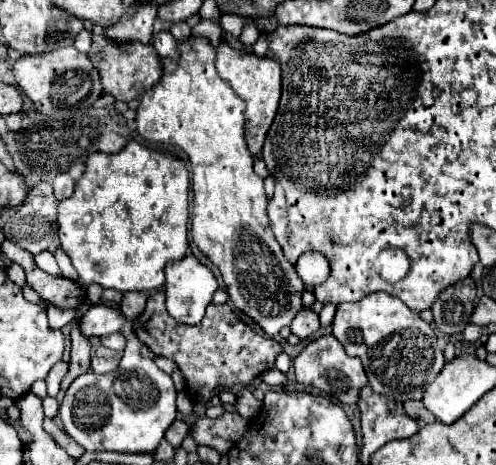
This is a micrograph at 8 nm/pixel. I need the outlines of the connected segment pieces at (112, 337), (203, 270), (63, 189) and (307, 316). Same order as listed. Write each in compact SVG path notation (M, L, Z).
M119 332L117 334L109 334L109 336L103 336L101 338L101 344L103 346L107 346L107 348L113 348L113 350L125 350L125 346L127 346L127 338L125 336L121 336Z
M193 254L185 256L183 260L177 262L169 262L165 266L165 294L167 294L167 312L183 324L197 324L201 322L207 304L213 298L213 292L217 290L217 278L213 276L213 272L201 264Z
M57 174L53 180L53 196L61 202L73 194L75 180L69 174Z
M301 308L291 322L291 332L299 336L299 340L305 340L313 336L317 330L319 330L319 316L311 308Z

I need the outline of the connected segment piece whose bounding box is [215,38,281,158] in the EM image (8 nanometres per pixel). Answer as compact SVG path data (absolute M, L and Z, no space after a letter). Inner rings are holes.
M221 38L219 46L216 48L215 66L217 66L219 76L223 80L227 80L231 84L231 88L235 90L235 94L241 96L247 104L245 138L247 138L249 152L255 158L255 156L261 154L265 136L267 136L269 126L271 126L275 112L277 112L277 104L279 104L279 96L281 96L281 68L277 64L277 60L259 58L251 50L231 48L225 38Z

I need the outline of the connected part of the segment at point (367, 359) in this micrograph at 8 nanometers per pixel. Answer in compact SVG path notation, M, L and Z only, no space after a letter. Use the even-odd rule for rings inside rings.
M371 292L357 302L339 304L331 328L345 352L361 358L369 386L377 394L399 402L421 400L423 390L437 378L445 364L431 324L423 322L419 314L407 308L399 298L385 292Z

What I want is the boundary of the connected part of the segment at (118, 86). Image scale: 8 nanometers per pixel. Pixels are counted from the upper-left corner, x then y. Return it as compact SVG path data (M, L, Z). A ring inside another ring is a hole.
M91 28L91 50L87 52L89 60L97 68L103 84L103 92L111 94L115 102L131 102L141 98L149 86L153 86L161 76L159 56L151 44L141 42L117 42L107 38L101 30Z

